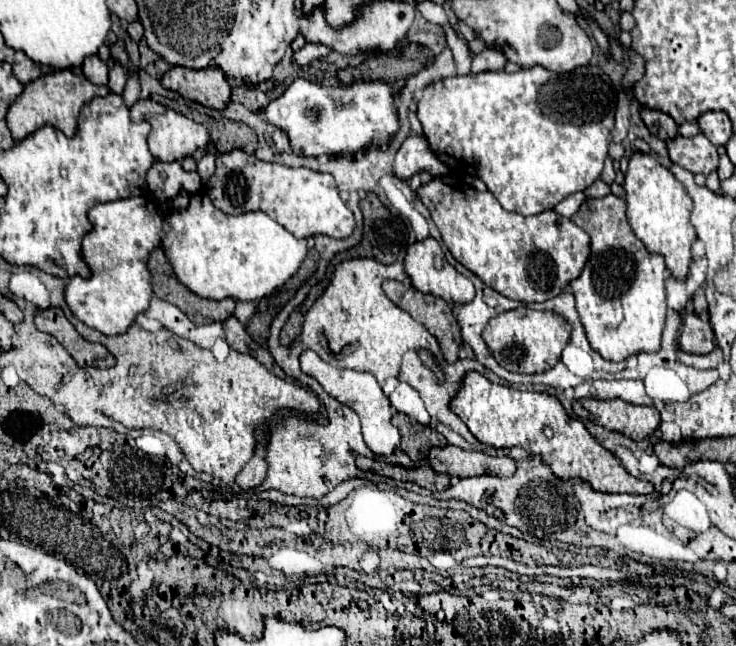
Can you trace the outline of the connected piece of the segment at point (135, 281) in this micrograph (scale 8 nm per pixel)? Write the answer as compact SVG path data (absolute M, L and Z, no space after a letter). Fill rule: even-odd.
M134 196L92 206L88 220L92 230L82 240L82 258L90 266L92 276L88 280L70 278L64 298L80 322L106 336L118 336L126 332L134 318L148 308L152 288L146 260L162 242L162 218L154 200L148 198L146 204L144 196Z

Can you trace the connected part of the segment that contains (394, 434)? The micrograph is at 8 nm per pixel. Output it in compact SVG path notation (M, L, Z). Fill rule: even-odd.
M304 350L300 354L300 368L302 368L304 374L312 376L314 380L318 380L328 396L332 396L338 402L350 406L360 416L364 442L376 456L390 456L396 450L396 446L400 444L400 434L398 434L398 428L392 426L392 422L390 422L390 418L392 418L390 400L382 392L382 388L378 386L378 382L376 382L376 378L372 374L336 368L336 366L324 362L314 350Z

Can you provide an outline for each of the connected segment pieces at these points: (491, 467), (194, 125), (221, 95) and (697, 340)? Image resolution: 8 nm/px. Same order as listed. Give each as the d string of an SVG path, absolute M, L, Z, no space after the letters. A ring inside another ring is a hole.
M444 446L444 448L432 448L428 454L430 466L448 476L500 476L508 478L516 472L516 462L508 456L488 456L484 452L466 452L456 446Z
M138 100L130 108L130 118L132 120L146 120L152 126L150 136L148 136L148 148L150 148L152 156L162 160L162 162L182 160L186 156L192 156L194 150L206 148L210 144L210 134L202 124L198 124L198 122L194 122L194 120L174 112L174 110L168 110L162 104L152 102L152 100Z
M174 66L164 74L162 86L214 110L224 110L230 104L232 96L232 86L228 84L226 72L220 68L188 70Z
M682 312L682 328L680 328L678 344L680 350L692 354L708 354L716 348L714 332L710 324L690 312Z

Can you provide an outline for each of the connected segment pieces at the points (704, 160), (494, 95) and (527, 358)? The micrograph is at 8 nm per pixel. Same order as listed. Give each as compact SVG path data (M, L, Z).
M702 132L692 138L684 138L678 134L676 138L666 140L666 146L668 146L670 160L692 174L700 172L708 176L718 166L716 146Z
M534 66L528 70L518 70L514 74L508 72L480 72L480 74L468 74L468 76L452 76L452 78L440 78L424 88L424 94L418 102L418 120L422 122L426 140L430 142L432 152L438 156L440 162L446 166L458 166L458 162L466 162L476 170L476 176L488 186L488 190L496 196L496 200L502 204L504 210L516 212L522 216L532 216L544 210L552 210L558 202L562 202L566 196L586 190L592 186L604 168L604 160L608 156L608 146L612 142L612 128L614 128L614 112L616 112L616 88L610 82L610 78L598 68L598 66L582 66L566 74L550 72L542 66Z
M522 306L490 318L482 332L482 338L502 368L520 374L542 374L558 364L560 354L568 344L570 330L570 324L562 316L548 310L538 312Z

